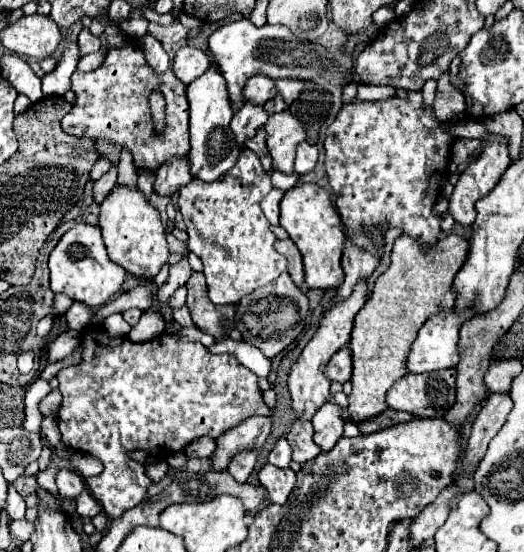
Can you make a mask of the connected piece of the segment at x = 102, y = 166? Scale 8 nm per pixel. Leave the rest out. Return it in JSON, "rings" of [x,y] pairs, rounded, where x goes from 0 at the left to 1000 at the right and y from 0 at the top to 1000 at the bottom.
{"rings":[[[191,286],[172,310],[172,322],[177,328],[187,328],[212,303],[212,292],[202,286]]]}

